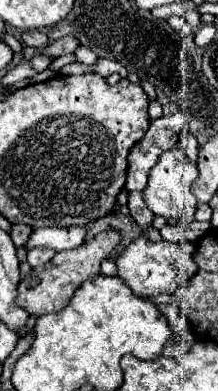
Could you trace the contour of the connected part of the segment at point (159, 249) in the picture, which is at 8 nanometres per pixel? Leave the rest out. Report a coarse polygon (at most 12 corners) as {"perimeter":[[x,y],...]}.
{"perimeter":[[133,240],[117,272],[137,296],[173,294],[194,244]]}

